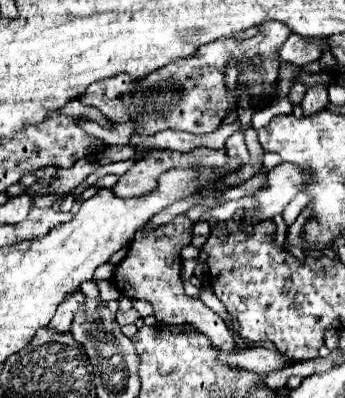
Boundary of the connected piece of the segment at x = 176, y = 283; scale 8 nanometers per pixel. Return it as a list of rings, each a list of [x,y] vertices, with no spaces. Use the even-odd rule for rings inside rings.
[[[186,215],[174,217],[172,223],[162,225],[158,229],[146,229],[142,227],[136,231],[136,237],[128,249],[128,257],[124,257],[112,275],[112,285],[128,299],[142,299],[148,301],[154,307],[154,317],[158,323],[164,325],[192,325],[200,333],[204,333],[210,343],[218,349],[226,351],[238,351],[224,321],[208,309],[200,299],[192,299],[184,293],[182,281],[180,281],[180,269],[182,269],[182,259],[180,259],[180,249],[190,243],[192,239],[192,221]]]

